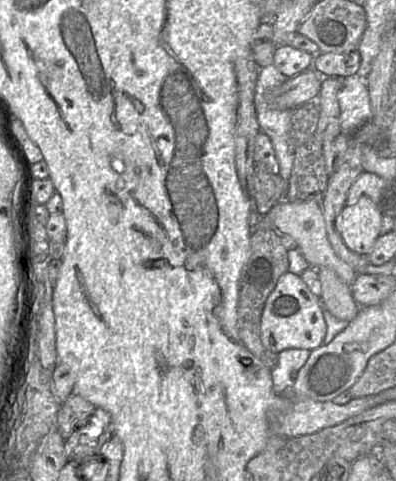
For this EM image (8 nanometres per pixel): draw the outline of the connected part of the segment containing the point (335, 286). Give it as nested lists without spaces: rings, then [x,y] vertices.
[[[317,269],[321,281],[321,302],[326,310],[340,320],[351,322],[360,307],[354,301],[351,288],[332,269]]]

